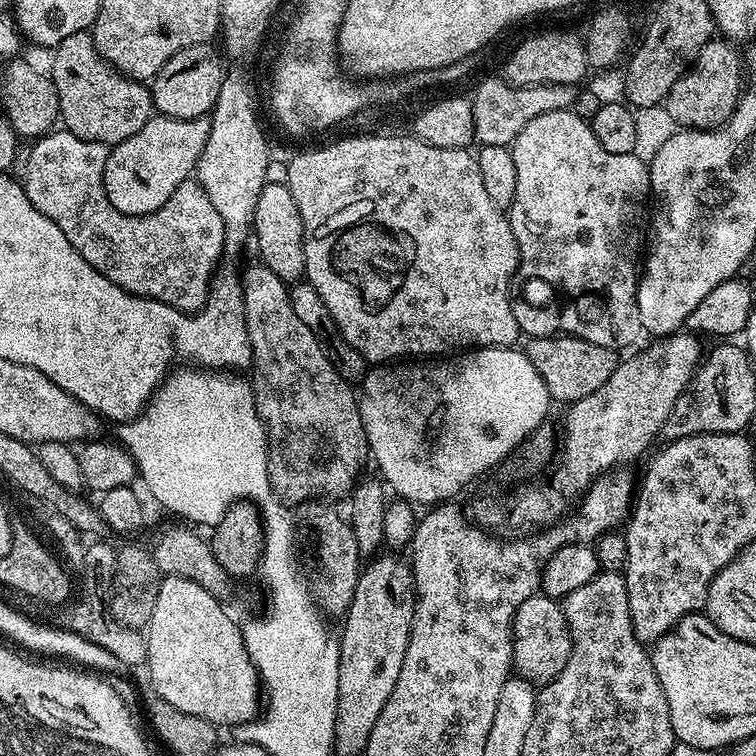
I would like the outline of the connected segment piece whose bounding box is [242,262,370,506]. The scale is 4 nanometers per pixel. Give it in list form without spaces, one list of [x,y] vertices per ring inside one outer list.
[[[262,262],[255,263],[250,265],[248,269],[243,269],[242,279],[244,282],[244,305],[248,311],[248,333],[250,334],[250,346],[252,347],[252,368],[254,373],[256,372],[256,380],[254,379],[256,409],[268,435],[268,473],[270,474],[272,491],[289,506],[300,506],[307,501],[319,501],[321,498],[328,498],[324,496],[347,497],[352,489],[356,487],[356,481],[361,479],[363,472],[360,471],[364,468],[364,460],[366,464],[370,456],[368,439],[364,433],[362,418],[360,417],[357,393],[354,391],[353,385],[349,381],[343,380],[338,374],[338,370],[334,370],[334,366],[326,358],[324,347],[320,345],[318,338],[314,338],[314,334],[310,334],[309,328],[302,326],[302,321],[294,314],[294,306],[290,306],[290,298],[288,297],[289,285],[282,278],[278,278],[278,274],[274,274]]]

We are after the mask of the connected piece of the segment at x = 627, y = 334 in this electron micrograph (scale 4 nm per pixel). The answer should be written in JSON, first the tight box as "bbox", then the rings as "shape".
{"bbox":[506,110,652,350],"shape":[[[571,110],[563,112],[551,112],[550,114],[538,114],[518,134],[516,141],[510,146],[514,154],[514,166],[518,169],[518,190],[514,194],[514,202],[506,210],[508,225],[514,234],[514,242],[518,242],[520,251],[519,271],[549,284],[552,288],[560,291],[560,297],[553,304],[545,308],[535,308],[528,300],[513,299],[512,309],[514,310],[514,322],[518,322],[521,333],[525,337],[535,338],[538,336],[554,336],[564,333],[570,336],[577,336],[580,340],[594,342],[594,346],[606,346],[623,350],[642,336],[640,319],[638,318],[638,298],[636,297],[636,286],[638,283],[638,265],[642,260],[642,240],[640,244],[640,231],[645,231],[644,207],[650,204],[650,193],[652,191],[652,180],[648,177],[648,164],[640,161],[632,154],[610,154],[610,150],[602,147],[602,142],[594,138],[594,130],[589,121],[578,118],[578,114]]]}

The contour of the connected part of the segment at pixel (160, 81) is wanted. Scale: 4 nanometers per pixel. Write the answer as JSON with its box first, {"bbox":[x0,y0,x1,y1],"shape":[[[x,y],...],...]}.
{"bbox":[151,43,226,120],"shape":[[[206,43],[178,50],[178,54],[174,54],[174,58],[170,58],[156,79],[151,81],[152,106],[159,115],[193,120],[208,116],[215,108],[226,69],[220,65],[220,56],[212,47],[211,43]]]}

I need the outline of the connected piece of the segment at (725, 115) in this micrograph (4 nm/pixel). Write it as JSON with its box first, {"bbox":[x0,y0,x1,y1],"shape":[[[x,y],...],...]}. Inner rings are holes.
{"bbox":[666,38,742,130],"shape":[[[724,38],[708,40],[706,46],[702,46],[702,50],[698,54],[696,61],[692,64],[691,69],[685,72],[682,78],[678,78],[678,82],[674,82],[674,86],[670,90],[666,101],[666,107],[670,112],[670,117],[681,129],[707,130],[709,128],[721,128],[732,117],[732,111],[740,103],[742,95],[742,87],[740,88],[742,56],[738,50],[736,53],[736,48],[737,45],[735,43],[729,42]]]}

